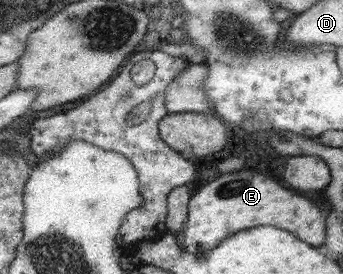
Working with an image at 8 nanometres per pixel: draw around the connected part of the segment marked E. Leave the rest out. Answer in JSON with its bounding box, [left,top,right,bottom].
[184,169,326,256]

